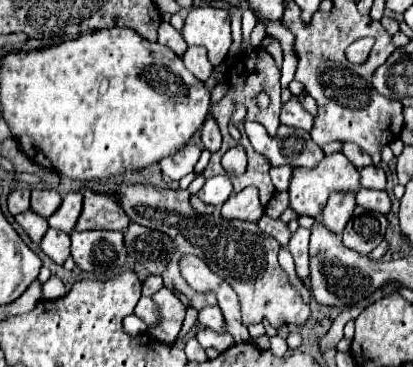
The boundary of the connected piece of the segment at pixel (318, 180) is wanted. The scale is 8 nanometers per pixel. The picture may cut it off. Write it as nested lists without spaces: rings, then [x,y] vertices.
[[[332,153],[332,155],[326,155],[312,169],[298,167],[292,171],[292,179],[290,179],[290,187],[288,187],[290,209],[294,209],[298,215],[318,217],[332,191],[356,191],[358,187],[360,187],[358,185],[358,169],[342,153]]]

